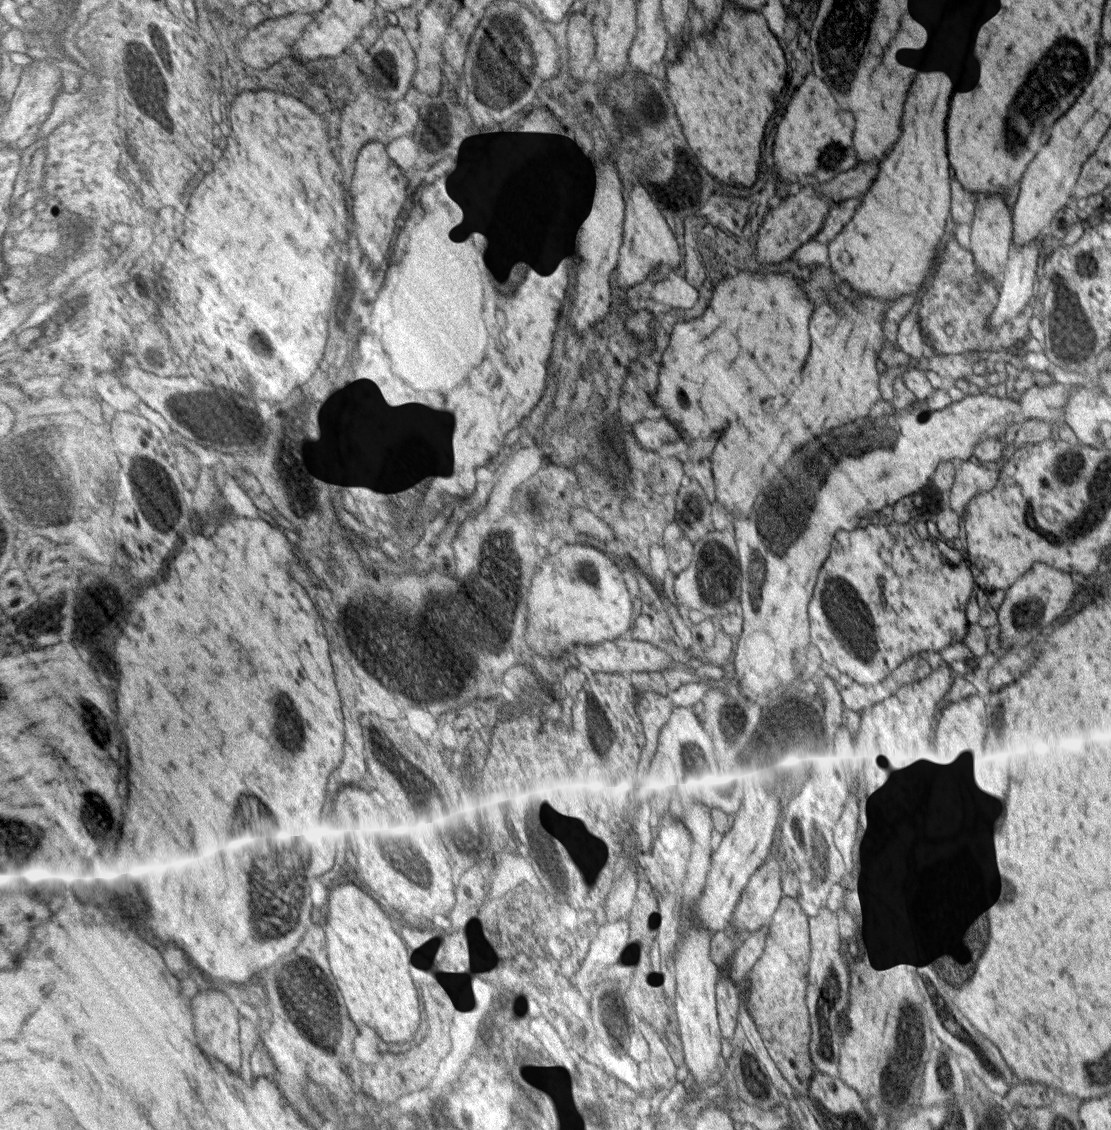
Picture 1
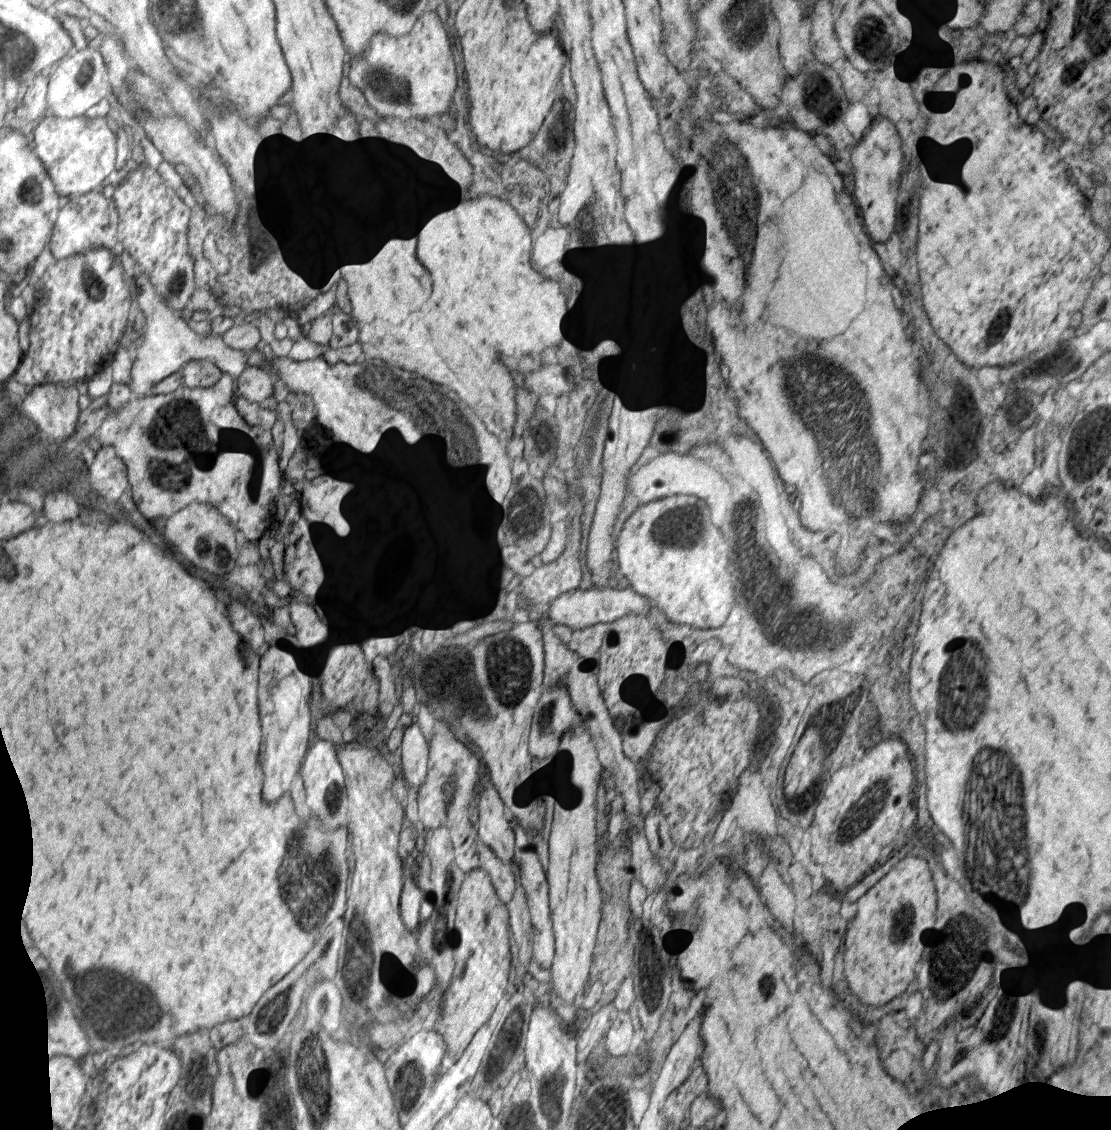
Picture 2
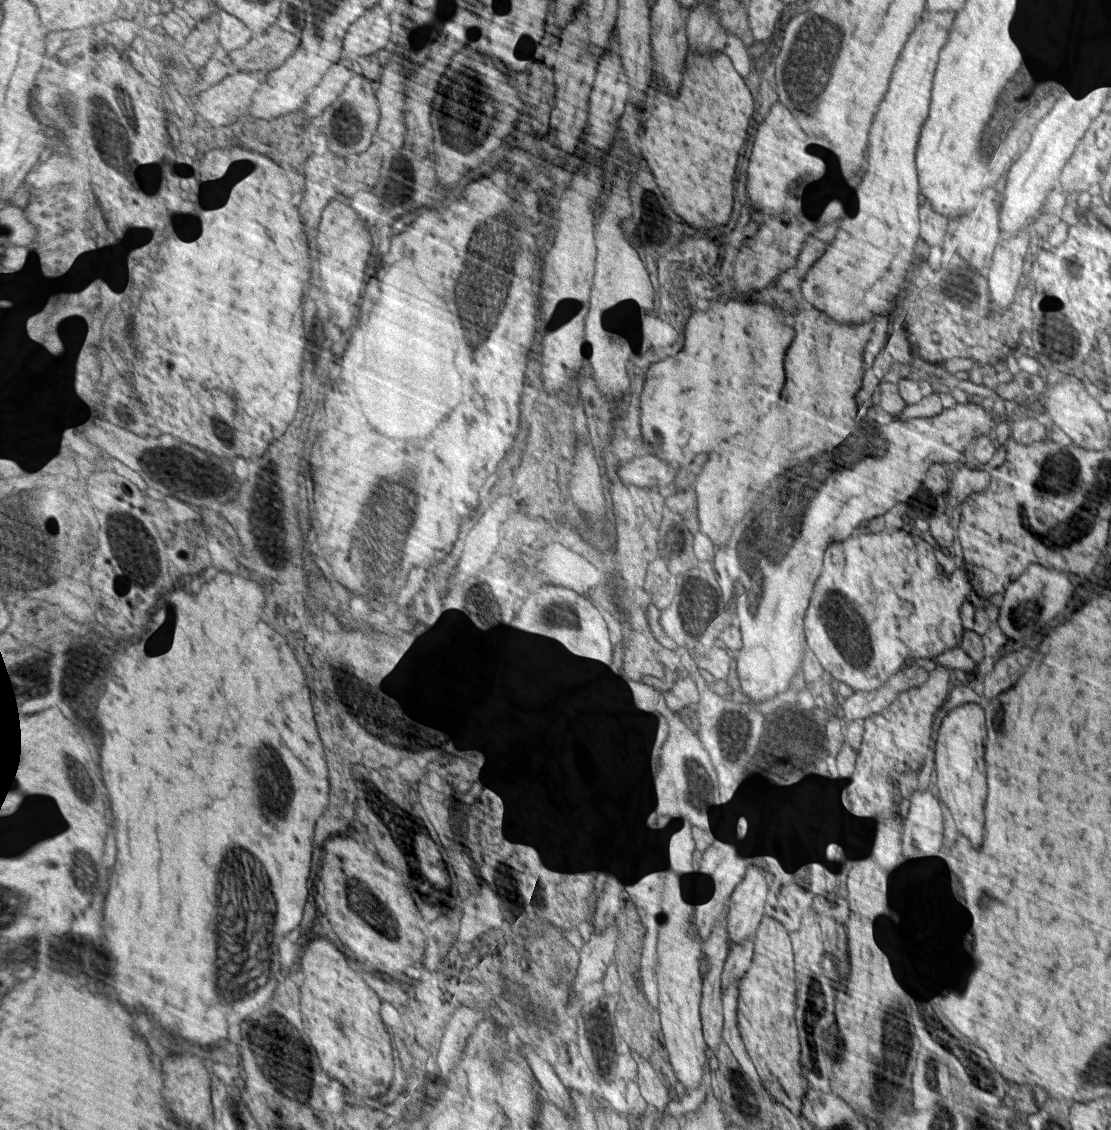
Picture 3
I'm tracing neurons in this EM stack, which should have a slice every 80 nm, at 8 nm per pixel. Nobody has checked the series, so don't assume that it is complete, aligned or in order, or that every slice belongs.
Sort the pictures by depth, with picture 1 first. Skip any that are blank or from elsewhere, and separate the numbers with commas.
1, 3, 2

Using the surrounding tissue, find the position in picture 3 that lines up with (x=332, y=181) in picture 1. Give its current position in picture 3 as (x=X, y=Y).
(x=306, y=234)

